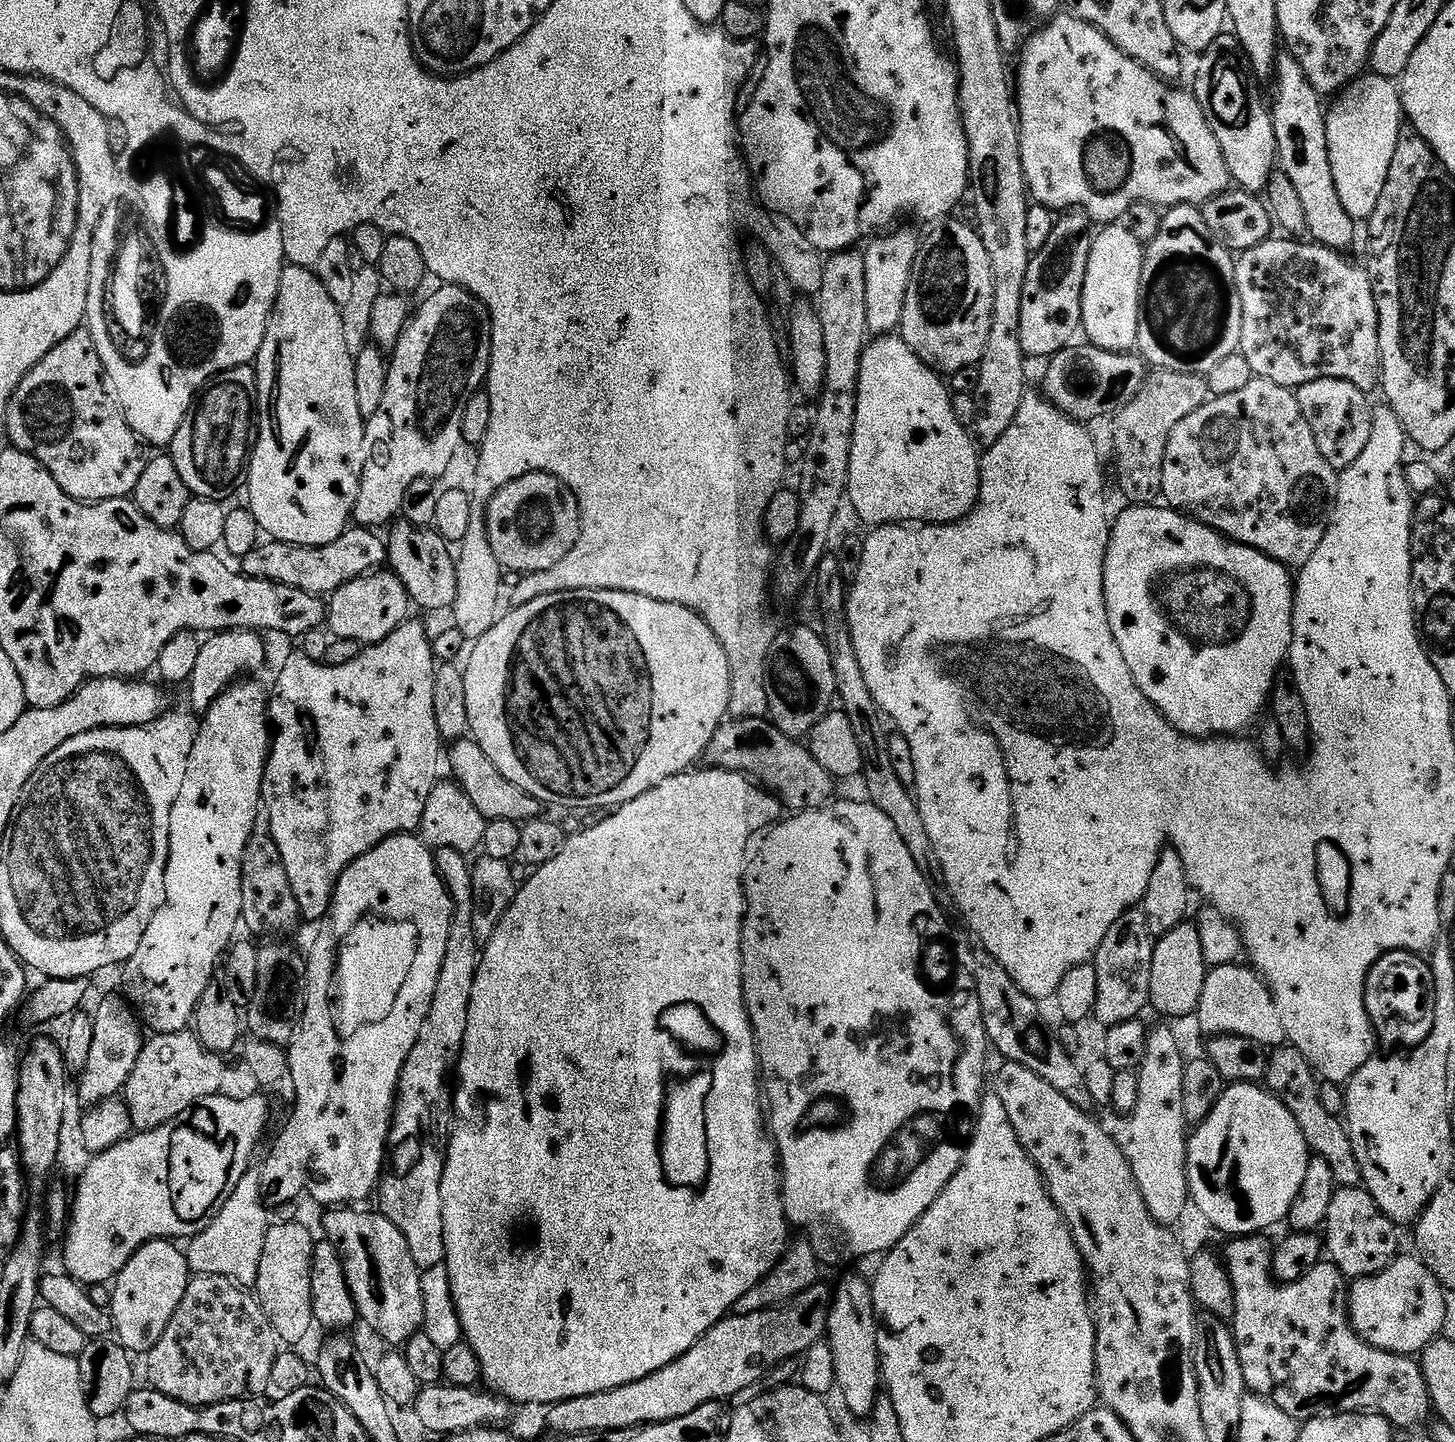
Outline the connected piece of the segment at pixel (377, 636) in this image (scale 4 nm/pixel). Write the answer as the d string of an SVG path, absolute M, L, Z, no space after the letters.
M377 570L367 576L359 576L354 582L346 582L332 593L326 604L326 628L337 640L353 640L362 646L382 642L398 626L409 619L408 591L395 574Z

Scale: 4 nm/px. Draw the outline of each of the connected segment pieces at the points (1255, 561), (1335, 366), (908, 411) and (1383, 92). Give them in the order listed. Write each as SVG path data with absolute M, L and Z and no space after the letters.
M1128 506L1128 509L1126 509L1126 510L1125 510L1125 512L1124 512L1124 513L1122 513L1122 514L1121 514L1121 516L1120 516L1120 517L1118 517L1118 518L1117 518L1117 520L1116 520L1116 517L1115 517L1115 520L1114 520L1114 523L1113 523L1113 524L1112 524L1112 525L1111 525L1111 528L1110 528L1110 531L1109 531L1109 534L1108 534L1108 549L1107 549L1107 550L1106 550L1106 562L1105 562L1105 563L1104 563L1104 597L1105 597L1105 598L1106 598L1106 614L1107 614L1107 615L1108 615L1108 617L1109 617L1109 618L1110 618L1110 630L1114 630L1114 638L1115 638L1115 639L1116 639L1116 641L1117 641L1117 642L1118 642L1118 650L1122 650L1122 658L1126 658L1126 666L1130 666L1130 674L1131 674L1131 675L1132 675L1132 677L1133 677L1133 678L1134 678L1134 682L1135 682L1135 683L1136 683L1136 685L1137 685L1137 686L1139 686L1139 688L1140 688L1140 689L1141 689L1141 690L1142 690L1142 694L1146 694L1146 698L1147 698L1147 699L1148 699L1148 701L1150 701L1150 703L1151 703L1151 704L1152 704L1152 705L1154 705L1154 706L1155 706L1155 707L1156 707L1156 708L1157 708L1157 710L1158 710L1158 711L1159 711L1159 712L1160 712L1160 713L1161 713L1161 714L1162 714L1162 715L1164 715L1164 716L1165 716L1165 718L1167 718L1167 719L1168 719L1168 721L1169 721L1169 722L1171 722L1171 723L1172 723L1172 725L1173 725L1173 726L1174 726L1174 727L1175 727L1175 728L1177 728L1177 729L1178 729L1178 730L1179 730L1179 731L1180 731L1180 732L1181 732L1181 734L1182 734L1182 735L1184 735L1184 736L1195 736L1195 737L1197 737L1197 738L1219 738L1219 737L1221 737L1221 736L1231 736L1231 735L1233 735L1233 734L1240 734L1240 733L1243 733L1243 732L1240 732L1240 731L1242 731L1242 730L1243 730L1243 728L1248 728L1248 727L1250 727L1250 726L1251 726L1251 724L1252 724L1252 723L1254 723L1254 724L1253 724L1253 725L1255 725L1255 724L1256 724L1256 723L1257 723L1257 721L1259 721L1259 720L1260 720L1260 719L1261 719L1261 716L1260 716L1260 711L1262 711L1262 710L1263 710L1263 708L1264 708L1264 711L1265 711L1265 709L1267 709L1267 708L1268 708L1268 707L1269 707L1269 704L1270 704L1270 701L1271 701L1271 698L1272 698L1272 687L1274 687L1274 686L1275 686L1275 684L1276 684L1276 681L1277 681L1277 679L1278 679L1278 677L1279 677L1279 676L1280 676L1280 675L1281 675L1281 672L1282 672L1282 669L1280 669L1280 667L1282 667L1282 666L1283 666L1283 664L1284 664L1284 660L1285 660L1285 664L1286 664L1286 661L1287 661L1287 660L1288 660L1288 659L1289 659L1289 656L1290 656L1290 653L1291 653L1291 651L1292 651L1292 615L1293 615L1293 614L1294 614L1294 602L1295 602L1295 601L1296 601L1296 590L1295 590L1295 587L1294 587L1294 576L1293 576L1293 573L1292 573L1292 572L1291 572L1291 571L1289 571L1289 569L1288 569L1288 568L1287 568L1287 567L1285 567L1285 565L1283 565L1283 564L1279 564L1279 563L1278 563L1278 562L1277 562L1277 560L1275 560L1275 559L1274 559L1274 558L1270 558L1270 557L1269 557L1269 556L1267 556L1267 555L1266 555L1266 554L1262 554L1262 553L1261 553L1261 552L1259 552L1259 551L1258 551L1258 550L1254 550L1254 549L1253 549L1253 548L1251 548L1251 547L1250 547L1250 546L1246 546L1246 545L1245 545L1245 544L1240 544L1240 543L1238 543L1238 541L1236 541L1236 540L1230 540L1230 539L1228 539L1228 537L1226 537L1226 536L1221 536L1221 535L1220 535L1220 533L1219 533L1219 532L1216 532L1216 531L1215 531L1215 530L1213 530L1213 529L1212 529L1212 528L1207 528L1207 527L1206 527L1206 525L1205 525L1205 524L1199 524L1199 522L1197 522L1197 521L1196 521L1196 520L1193 520L1193 519L1192 519L1192 517L1190 517L1190 516L1185 516L1185 515L1184 515L1184 513L1182 513L1182 512L1178 512L1178 511L1176 511L1176 509L1175 509L1175 508L1170 508L1170 507L1167 507L1167 506L1161 506L1161 508L1156 508L1156 507L1160 507L1160 506Z
M1269 238L1262 241L1260 245L1247 249L1235 257L1236 289L1238 290L1238 298L1242 298L1242 338L1238 350L1244 355L1246 362L1250 362L1253 377L1269 380L1278 386L1293 390L1301 388L1306 382L1318 382L1322 378L1338 378L1358 386L1358 390L1369 394L1375 393L1375 388L1377 391L1380 384L1380 343L1378 342L1380 323L1378 322L1378 310L1372 293L1372 280L1367 271L1361 265L1359 268L1358 265L1351 264L1344 257L1347 255L1341 254L1337 249L1326 248L1323 244L1315 242L1299 244L1302 242L1296 238L1282 239L1284 240Z
M877 335L865 347L862 354L862 366L858 374L858 410L854 418L854 438L850 450L850 470L848 471L847 503L852 504L856 516L862 523L872 528L880 528L884 524L903 524L905 526L923 526L925 524L953 524L966 518L976 508L976 501L980 498L980 461L981 453L976 453L977 445L970 435L969 429L959 424L952 409L953 393L949 385L942 381L941 373L935 372L910 346L901 340L899 335Z
M1375 74L1361 75L1360 79L1352 81L1343 92L1335 97L1336 105L1329 107L1326 112L1326 150L1330 158L1330 170L1334 174L1334 187L1338 190L1338 198L1345 208L1346 214L1350 214L1350 218L1357 222L1367 222L1372 219L1374 210L1378 210L1378 198L1382 198L1382 189L1386 187L1386 178L1390 174L1390 162L1394 162L1394 150L1398 146L1398 134L1406 126L1406 117L1404 115L1404 107L1400 101L1400 89L1393 81L1388 80L1384 76Z

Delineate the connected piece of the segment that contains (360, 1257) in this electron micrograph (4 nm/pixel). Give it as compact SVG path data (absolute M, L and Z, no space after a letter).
M336 1206L336 1207L333 1207L331 1210L325 1211L325 1212L328 1212L324 1216L324 1232L326 1235L328 1235L325 1237L326 1237L327 1243L332 1244L340 1252L340 1261L344 1263L344 1273L346 1274L346 1282L348 1283L348 1285L350 1286L350 1290L352 1291L352 1297L354 1298L354 1302L356 1303L356 1311L358 1313L359 1319L361 1321L365 1320L365 1322L368 1323L369 1326L372 1327L373 1330L376 1331L377 1334L380 1335L381 1338L385 1340L386 1343L388 1343L388 1346L403 1346L408 1343L408 1340L410 1338L414 1338L414 1334L418 1331L421 1331L421 1329L423 1329L423 1326L424 1326L424 1307L422 1306L422 1282L420 1281L422 1270L419 1268L418 1265L416 1265L416 1263L414 1262L414 1258L410 1258L410 1246L406 1246L406 1238L402 1234L402 1230L398 1230L398 1226L394 1226L394 1222L390 1222L389 1220L387 1220L386 1217L384 1217L383 1214L377 1214L375 1211L373 1211L374 1213L360 1212L360 1211L364 1211L364 1210L357 1210L355 1207L352 1207L352 1206Z

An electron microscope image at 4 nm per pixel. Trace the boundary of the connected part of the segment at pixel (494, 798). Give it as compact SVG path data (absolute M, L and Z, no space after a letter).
M471 738L458 739L449 748L452 749L449 752L447 749L446 764L447 767L448 764L452 767L451 779L460 786L478 813L482 814L487 821L509 820L515 824L523 825L541 815L540 801L530 794L526 794L526 790L514 786L514 782L502 778L498 766L494 766L494 762L490 762L490 758L486 758L482 746L478 746L475 740Z

